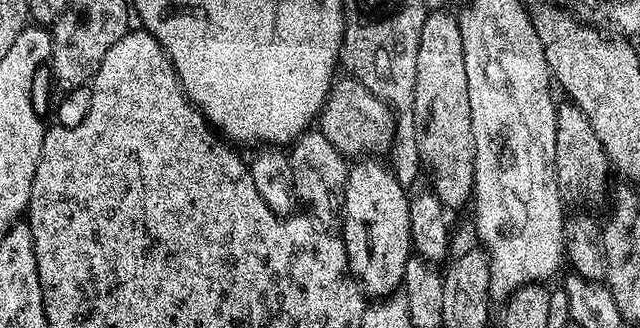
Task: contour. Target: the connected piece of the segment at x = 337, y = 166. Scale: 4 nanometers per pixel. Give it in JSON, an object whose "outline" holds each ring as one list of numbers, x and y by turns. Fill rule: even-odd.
{"outline":[[310,129,294,139,287,154,291,161,291,173,295,177,295,193,298,200,307,206,308,214,322,225,338,222,345,206,345,186,349,176,350,164,327,137,318,129]]}

